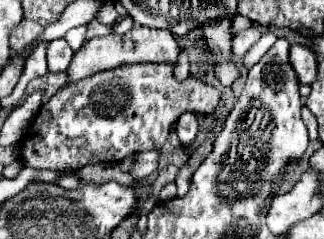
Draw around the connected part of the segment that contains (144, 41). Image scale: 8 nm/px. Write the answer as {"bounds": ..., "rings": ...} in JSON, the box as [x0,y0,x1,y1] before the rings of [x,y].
{"bounds":[67,26,181,82],"rings":[[[133,26],[127,34],[107,34],[101,38],[93,38],[83,44],[81,50],[75,52],[71,66],[67,70],[67,82],[69,80],[81,80],[87,76],[93,76],[103,70],[119,68],[121,64],[141,64],[141,62],[165,62],[165,64],[177,64],[177,56],[181,52],[181,46],[175,42],[173,34],[169,30],[155,30],[145,26]]]}

